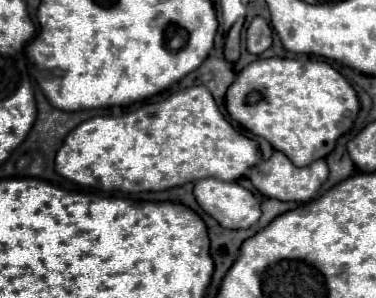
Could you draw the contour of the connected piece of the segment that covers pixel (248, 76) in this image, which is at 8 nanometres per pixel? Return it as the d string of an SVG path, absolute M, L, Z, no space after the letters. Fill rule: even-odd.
M310 55L267 58L251 62L239 72L235 82L229 86L225 106L235 122L239 122L251 134L265 138L275 150L283 152L295 166L307 166L313 160L325 158L335 148L337 138L353 126L353 120L359 112L359 100L351 84L325 60Z

